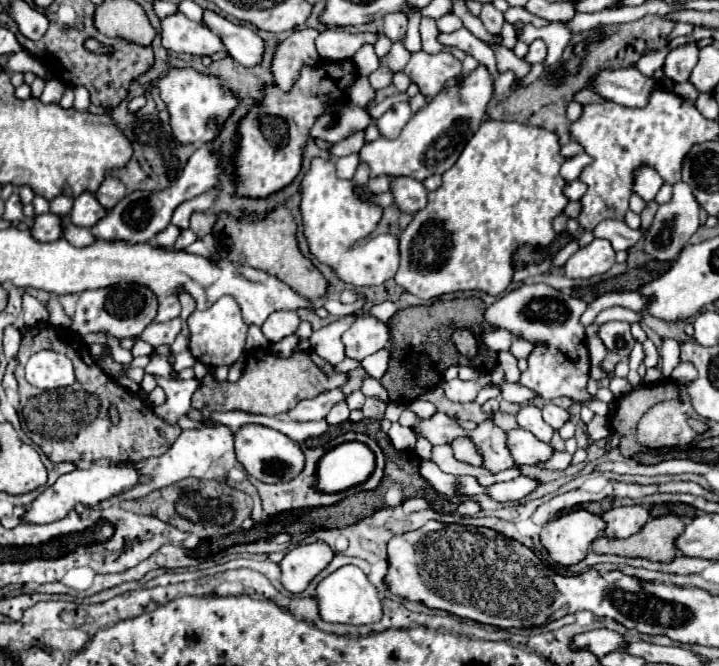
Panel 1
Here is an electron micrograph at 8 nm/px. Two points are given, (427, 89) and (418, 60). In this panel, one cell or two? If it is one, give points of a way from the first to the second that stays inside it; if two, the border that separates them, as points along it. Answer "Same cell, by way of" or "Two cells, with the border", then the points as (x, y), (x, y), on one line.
Same cell, by way of (425, 75)

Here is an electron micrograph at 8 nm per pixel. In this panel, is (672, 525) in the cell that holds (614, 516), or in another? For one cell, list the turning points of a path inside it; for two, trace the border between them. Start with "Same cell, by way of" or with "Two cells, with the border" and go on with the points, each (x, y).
Two cells, with the border (605, 535), (609, 536), (609, 538), (629, 538), (629, 536), (637, 535), (637, 532), (640, 532), (652, 518)

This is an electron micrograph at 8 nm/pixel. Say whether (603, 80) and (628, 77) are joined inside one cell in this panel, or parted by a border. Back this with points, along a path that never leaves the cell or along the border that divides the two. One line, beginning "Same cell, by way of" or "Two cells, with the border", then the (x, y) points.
Same cell, by way of (616, 78)

